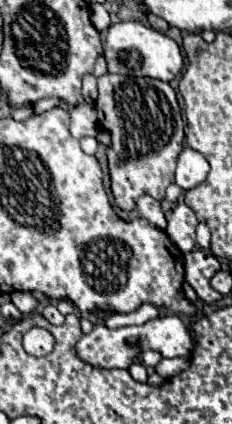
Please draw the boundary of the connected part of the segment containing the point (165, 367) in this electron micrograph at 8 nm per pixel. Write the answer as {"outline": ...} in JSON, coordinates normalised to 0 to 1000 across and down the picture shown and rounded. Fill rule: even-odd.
{"outline":[[[802,837],[802,842],[750,842],[750,847],[698,847],[698,851],[672,861],[672,880],[681,880],[698,894],[741,894],[741,889],[767,884],[776,875],[793,875],[810,861],[819,861],[819,837]]]}

